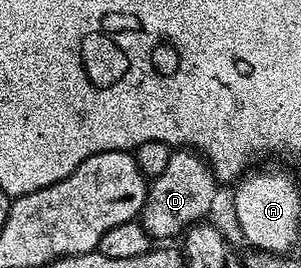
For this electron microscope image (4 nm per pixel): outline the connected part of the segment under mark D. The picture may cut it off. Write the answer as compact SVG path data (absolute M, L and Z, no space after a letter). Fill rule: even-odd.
M174 150L167 162L167 170L148 185L141 207L139 223L151 238L177 236L189 231L194 224L202 223L217 200L219 181L213 175L208 160L196 150Z

